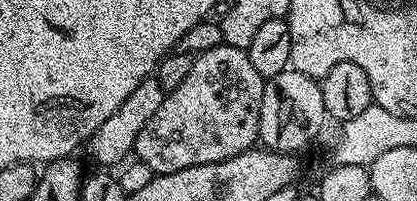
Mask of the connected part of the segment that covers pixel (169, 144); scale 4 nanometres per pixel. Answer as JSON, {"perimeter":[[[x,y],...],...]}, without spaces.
{"perimeter":[[[216,20],[194,24],[194,28],[178,40],[177,51],[204,51],[193,57],[186,80],[165,93],[162,108],[158,108],[146,128],[138,132],[135,157],[146,164],[153,175],[162,170],[182,172],[182,168],[230,160],[257,145],[266,80],[255,70],[254,64],[250,64],[247,50],[223,45],[223,41],[222,28]]]}

